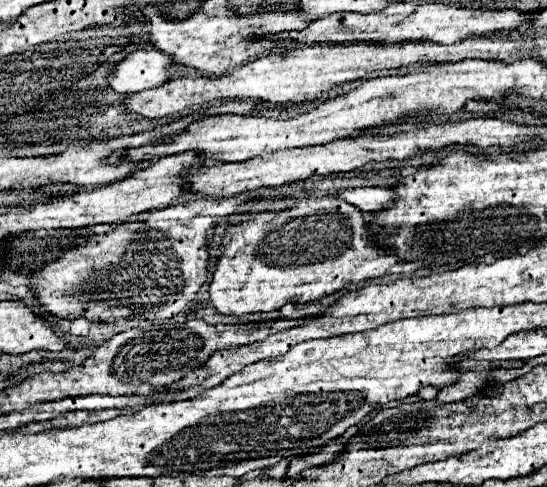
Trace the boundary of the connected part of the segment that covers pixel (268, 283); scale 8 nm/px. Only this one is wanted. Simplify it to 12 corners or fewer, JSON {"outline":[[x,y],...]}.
{"outline":[[300,199],[224,231],[222,315],[312,303],[398,263],[368,215]]}

